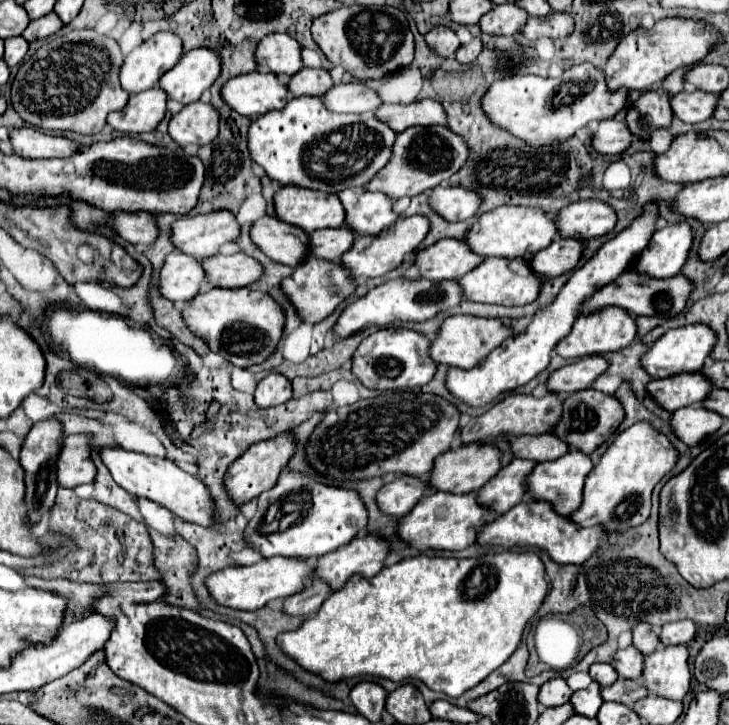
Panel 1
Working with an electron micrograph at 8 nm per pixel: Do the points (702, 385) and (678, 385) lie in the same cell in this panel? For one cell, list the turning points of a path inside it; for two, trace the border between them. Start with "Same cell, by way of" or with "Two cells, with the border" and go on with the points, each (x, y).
Same cell, by way of (690, 385)

